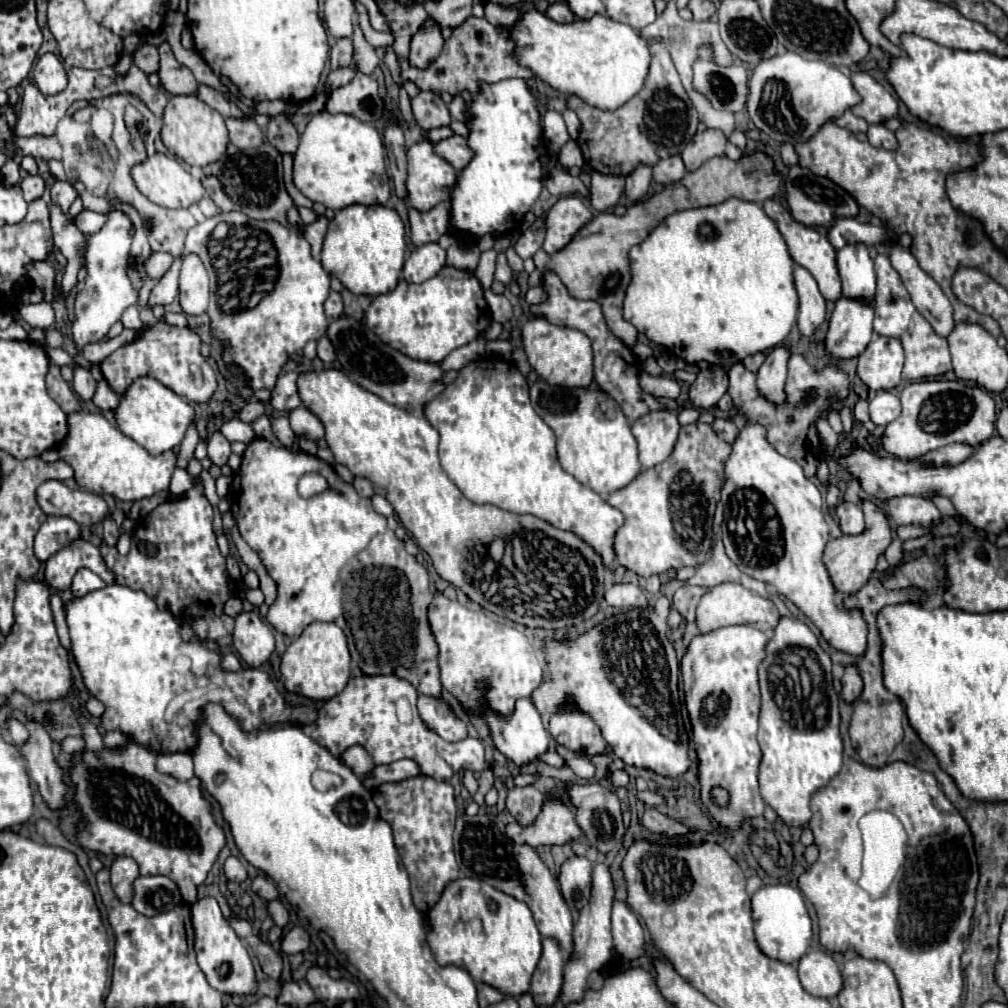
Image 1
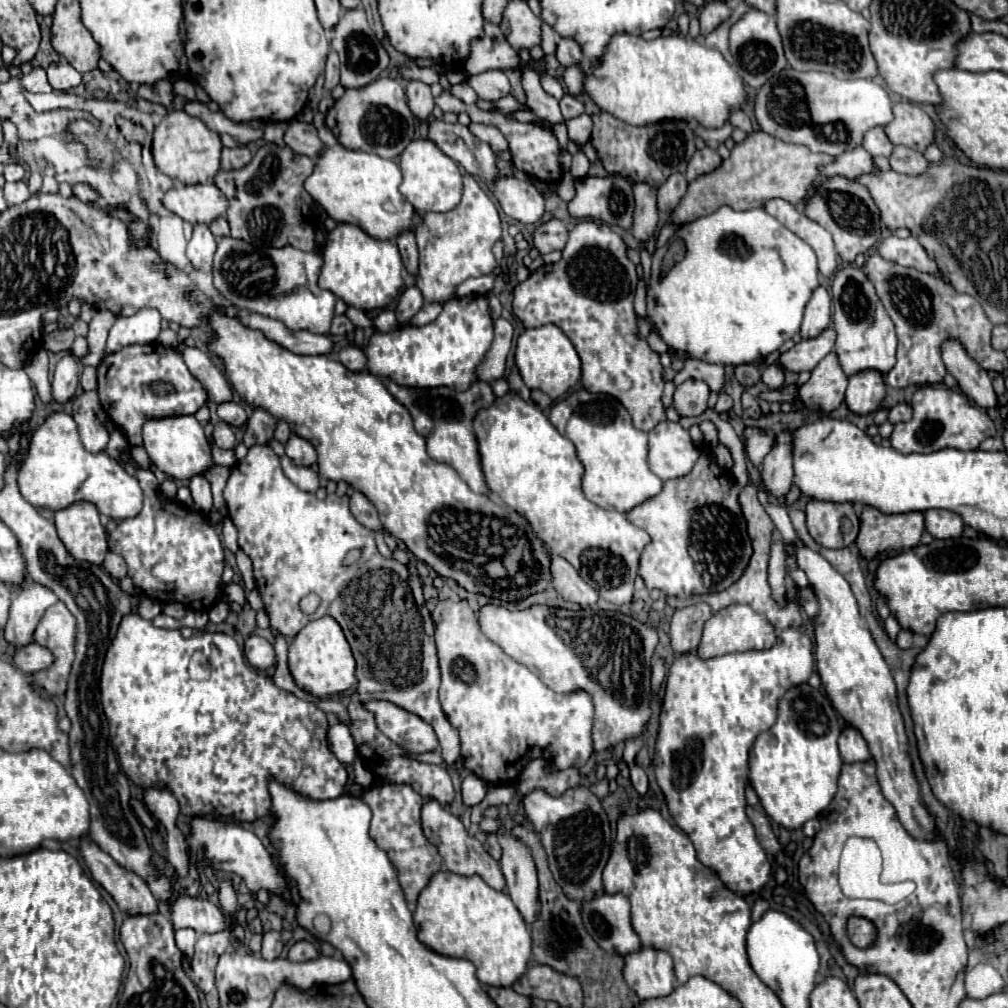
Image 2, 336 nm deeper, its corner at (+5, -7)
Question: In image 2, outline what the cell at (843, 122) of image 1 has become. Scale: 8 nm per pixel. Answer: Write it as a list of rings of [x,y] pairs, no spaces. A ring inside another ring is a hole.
[[[873,127],[865,133],[865,139],[863,139],[863,147],[873,155],[883,155],[883,157],[889,157],[893,153],[893,143],[889,141],[889,137],[885,135],[883,127]]]

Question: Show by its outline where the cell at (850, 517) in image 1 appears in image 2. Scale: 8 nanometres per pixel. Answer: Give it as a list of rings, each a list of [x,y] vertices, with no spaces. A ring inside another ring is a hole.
[[[811,499],[805,505],[809,535],[823,547],[851,547],[859,533],[859,517],[851,503],[827,503]]]

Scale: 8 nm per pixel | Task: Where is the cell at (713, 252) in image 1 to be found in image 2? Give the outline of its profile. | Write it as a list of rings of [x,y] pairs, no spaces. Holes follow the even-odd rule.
[[[727,205],[713,215],[683,225],[677,235],[685,239],[685,259],[667,273],[661,271],[661,255],[653,257],[651,285],[647,291],[647,313],[671,349],[687,351],[693,359],[717,365],[759,363],[777,351],[787,339],[799,333],[803,311],[819,283],[819,269],[813,249],[781,225],[763,207],[735,211]]]

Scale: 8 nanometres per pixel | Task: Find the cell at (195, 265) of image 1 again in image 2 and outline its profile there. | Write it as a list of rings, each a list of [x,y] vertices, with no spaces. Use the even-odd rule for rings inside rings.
[[[195,225],[193,237],[187,243],[187,257],[199,271],[209,271],[213,265],[213,255],[217,251],[217,239],[207,225]]]

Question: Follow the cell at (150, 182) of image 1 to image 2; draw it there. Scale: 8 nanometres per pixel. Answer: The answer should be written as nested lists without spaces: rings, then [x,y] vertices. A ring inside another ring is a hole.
[[[177,185],[163,197],[163,205],[181,219],[195,223],[211,223],[227,213],[227,197],[217,185]]]

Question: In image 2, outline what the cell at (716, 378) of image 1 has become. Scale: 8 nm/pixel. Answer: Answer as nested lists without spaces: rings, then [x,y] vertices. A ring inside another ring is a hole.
[[[687,379],[685,383],[677,385],[673,395],[673,407],[681,417],[699,417],[707,409],[709,387],[705,381]]]

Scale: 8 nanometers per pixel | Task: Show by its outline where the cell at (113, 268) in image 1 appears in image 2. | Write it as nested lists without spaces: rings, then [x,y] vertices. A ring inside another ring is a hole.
[[[67,355],[57,363],[57,369],[53,373],[51,381],[53,399],[57,403],[67,403],[75,395],[77,385],[79,385],[79,359]]]

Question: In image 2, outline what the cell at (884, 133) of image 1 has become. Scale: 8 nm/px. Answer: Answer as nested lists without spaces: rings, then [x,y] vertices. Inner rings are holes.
[[[897,145],[889,161],[891,161],[891,169],[903,175],[921,175],[929,167],[929,161],[923,157],[923,153],[913,151],[911,147],[905,145]]]

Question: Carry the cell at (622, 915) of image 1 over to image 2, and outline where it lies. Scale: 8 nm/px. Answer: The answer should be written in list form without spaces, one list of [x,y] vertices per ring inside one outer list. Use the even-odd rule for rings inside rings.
[[[651,947],[627,955],[623,975],[639,999],[667,997],[677,987],[671,955]]]

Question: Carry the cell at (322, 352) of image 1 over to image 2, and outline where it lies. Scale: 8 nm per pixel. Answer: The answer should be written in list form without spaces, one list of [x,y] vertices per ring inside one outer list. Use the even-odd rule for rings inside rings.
[[[345,347],[339,351],[339,359],[341,363],[345,363],[345,367],[349,367],[349,371],[363,371],[367,357],[359,347]]]

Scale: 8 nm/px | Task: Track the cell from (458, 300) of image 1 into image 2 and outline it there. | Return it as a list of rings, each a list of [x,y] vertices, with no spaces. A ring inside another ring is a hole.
[[[471,295],[451,299],[443,305],[439,317],[425,327],[403,327],[397,333],[373,333],[367,345],[367,371],[391,379],[401,387],[451,387],[455,391],[467,391],[477,381],[477,365],[493,343],[493,321],[489,315],[489,303],[485,295]]]

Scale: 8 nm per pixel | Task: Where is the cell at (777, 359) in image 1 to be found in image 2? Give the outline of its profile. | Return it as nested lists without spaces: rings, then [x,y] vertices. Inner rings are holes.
[[[779,433],[773,451],[763,461],[763,469],[761,469],[763,487],[773,497],[787,495],[787,491],[793,483],[791,451],[793,451],[793,441],[791,441],[789,433]]]

